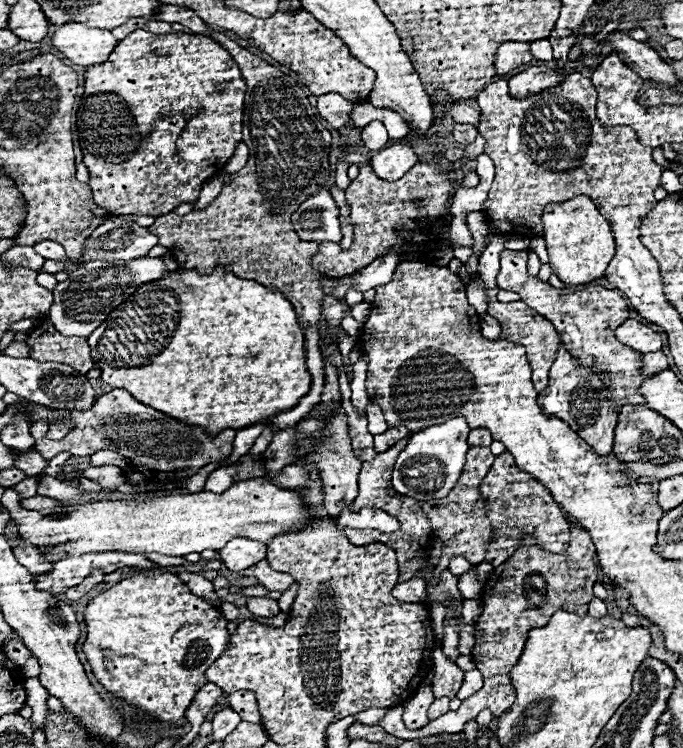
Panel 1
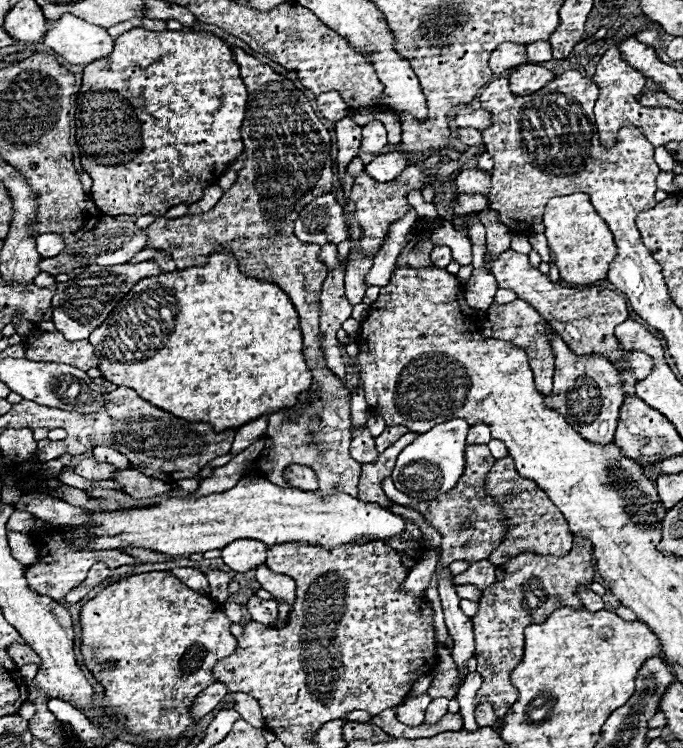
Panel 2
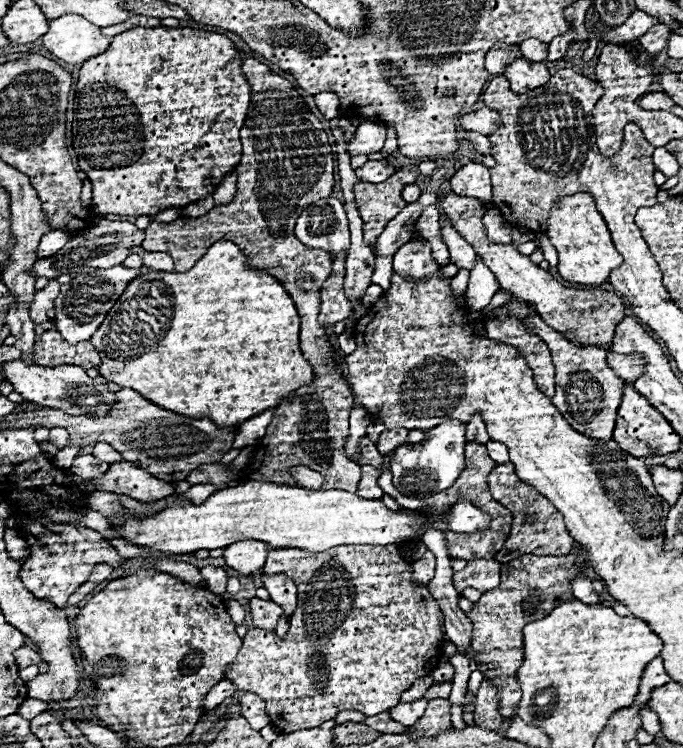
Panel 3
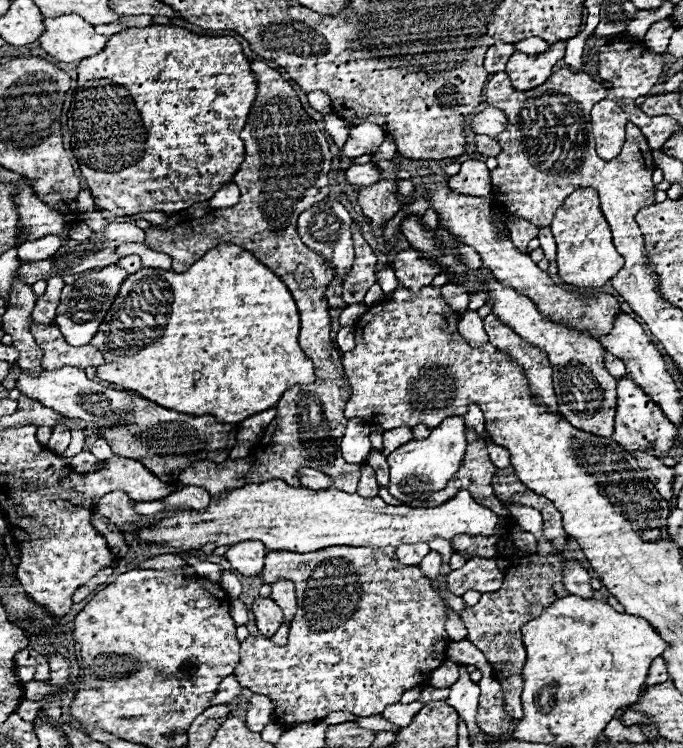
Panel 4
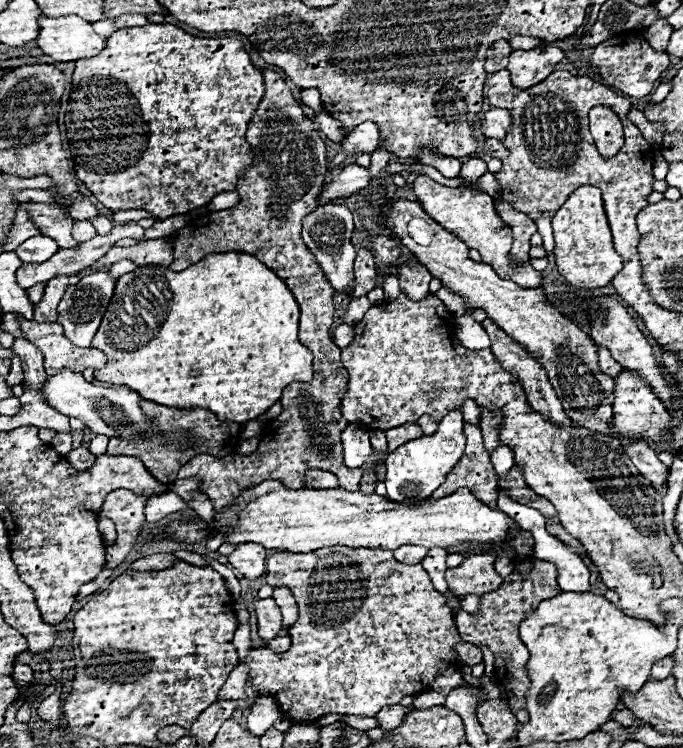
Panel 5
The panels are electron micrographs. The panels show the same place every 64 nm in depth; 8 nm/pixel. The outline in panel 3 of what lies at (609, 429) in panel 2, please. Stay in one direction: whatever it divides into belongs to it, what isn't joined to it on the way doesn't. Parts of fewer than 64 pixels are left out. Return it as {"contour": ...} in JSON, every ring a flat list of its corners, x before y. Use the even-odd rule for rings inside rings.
{"contour":[[536,312,526,318,530,326,534,326,536,334,548,344,552,352,552,360,556,366,556,394,552,404,560,410,560,414,576,428,578,432,594,438,594,440,612,440,612,430,616,424,616,414,622,398,624,380,616,376,612,368,608,368,606,352,596,346,580,348,566,340,560,332,550,328]]}

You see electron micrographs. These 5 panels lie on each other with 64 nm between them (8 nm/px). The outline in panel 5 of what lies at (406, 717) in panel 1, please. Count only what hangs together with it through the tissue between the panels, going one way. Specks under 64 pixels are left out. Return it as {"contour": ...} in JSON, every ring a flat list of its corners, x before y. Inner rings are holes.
{"contour":[[396,704,396,706,382,708,382,712,378,712,376,718,380,720,380,728,382,730,394,730,394,728,398,728,404,722,406,714,412,712,412,710,414,710,414,706,400,706,400,704]]}

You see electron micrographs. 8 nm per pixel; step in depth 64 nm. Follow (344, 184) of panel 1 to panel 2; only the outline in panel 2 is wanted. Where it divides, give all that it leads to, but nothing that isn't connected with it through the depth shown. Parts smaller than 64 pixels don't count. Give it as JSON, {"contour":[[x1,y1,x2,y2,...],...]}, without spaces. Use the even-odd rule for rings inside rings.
{"contour":[[344,118,336,124,336,136,338,136,338,178,344,182,344,172,350,160,358,154,360,140,362,140,362,128,354,124,352,118]]}

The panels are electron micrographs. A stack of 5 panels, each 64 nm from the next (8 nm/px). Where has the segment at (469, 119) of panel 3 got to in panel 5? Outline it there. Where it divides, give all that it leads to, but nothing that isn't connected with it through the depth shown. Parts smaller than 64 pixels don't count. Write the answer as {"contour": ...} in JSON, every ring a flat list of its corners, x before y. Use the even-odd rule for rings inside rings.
{"contour":[[490,108,482,122,480,122,480,132,488,138,496,138,496,140,502,140,508,132,512,124,512,118,508,114,508,110,502,110,502,108]]}

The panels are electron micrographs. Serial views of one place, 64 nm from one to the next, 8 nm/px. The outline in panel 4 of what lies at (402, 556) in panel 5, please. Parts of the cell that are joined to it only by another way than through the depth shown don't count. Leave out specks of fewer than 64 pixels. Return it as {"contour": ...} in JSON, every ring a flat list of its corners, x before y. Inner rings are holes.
{"contour":[[410,544,410,546,400,546,400,548,396,550,398,560,404,562,404,564,410,564,410,566,418,564,428,552,430,552,428,544]]}

